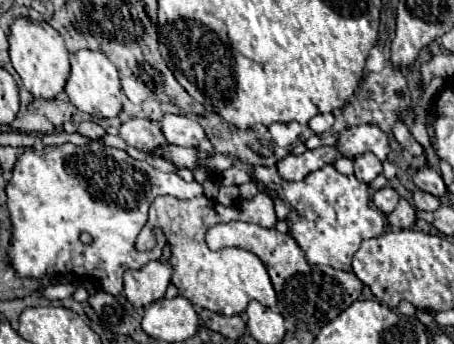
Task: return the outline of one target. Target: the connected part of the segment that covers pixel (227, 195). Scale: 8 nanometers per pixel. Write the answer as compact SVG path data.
M220 185L216 200L218 203L223 203L223 205L231 205L236 196L239 196L236 186Z

